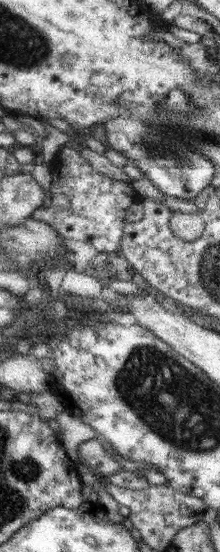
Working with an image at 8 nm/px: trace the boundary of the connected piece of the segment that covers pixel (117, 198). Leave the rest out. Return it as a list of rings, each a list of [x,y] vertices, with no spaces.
[[[71,150],[67,158],[67,168],[65,162],[59,166],[59,176],[61,176],[59,182],[63,186],[53,186],[51,182],[52,203],[48,208],[37,209],[34,217],[52,224],[63,238],[83,240],[91,244],[97,252],[117,252],[122,248],[128,208],[139,202],[141,198],[132,183],[109,176],[107,186],[81,186],[81,178],[85,180],[85,184],[93,184],[95,172],[100,173],[82,154]]]

